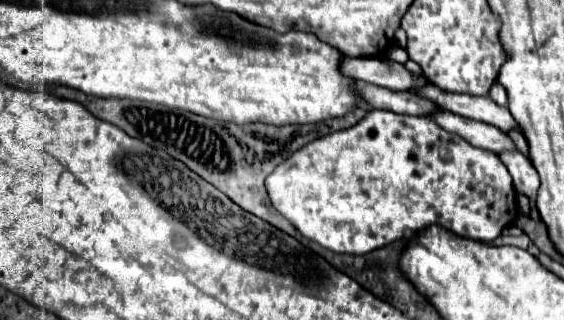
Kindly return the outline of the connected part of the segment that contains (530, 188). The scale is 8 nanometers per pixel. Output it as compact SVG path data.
M519 149L503 151L503 153L499 153L499 157L505 163L505 167L509 169L515 189L519 193L525 193L527 197L535 197L535 193L539 189L539 175L537 175L535 167L531 165L529 157L525 153L521 153Z

